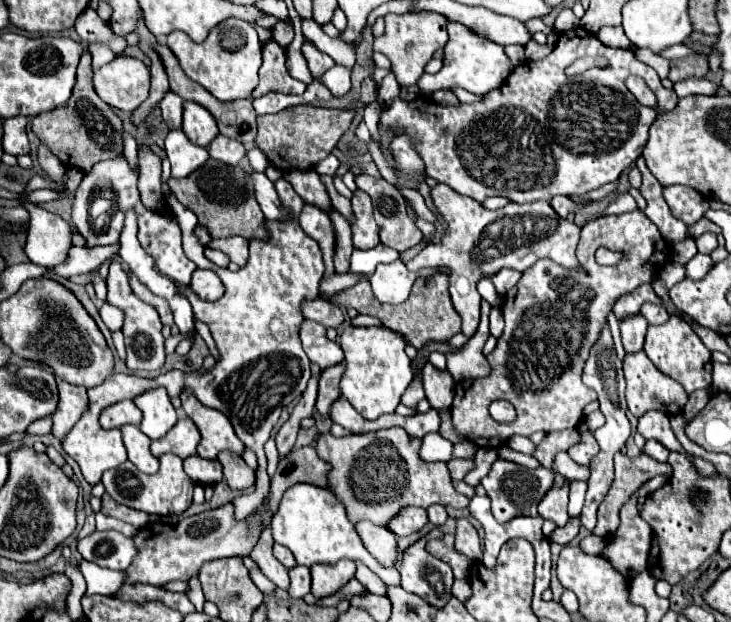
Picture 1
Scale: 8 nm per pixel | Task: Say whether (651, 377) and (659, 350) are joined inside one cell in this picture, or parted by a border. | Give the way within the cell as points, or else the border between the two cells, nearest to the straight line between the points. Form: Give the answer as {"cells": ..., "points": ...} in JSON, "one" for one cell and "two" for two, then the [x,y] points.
{"cells":"two","points":[[643,350],[647,354],[648,359],[657,367],[657,370],[660,370],[662,375],[676,380],[685,389],[685,392],[688,392],[688,395]]}

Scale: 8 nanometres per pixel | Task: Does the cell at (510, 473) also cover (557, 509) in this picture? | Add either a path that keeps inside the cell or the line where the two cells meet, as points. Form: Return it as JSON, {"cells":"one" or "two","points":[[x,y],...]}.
{"cells":"two","points":[[538,515],[539,502],[543,499],[543,496],[546,496],[546,493],[550,491],[551,486],[554,485]]}

